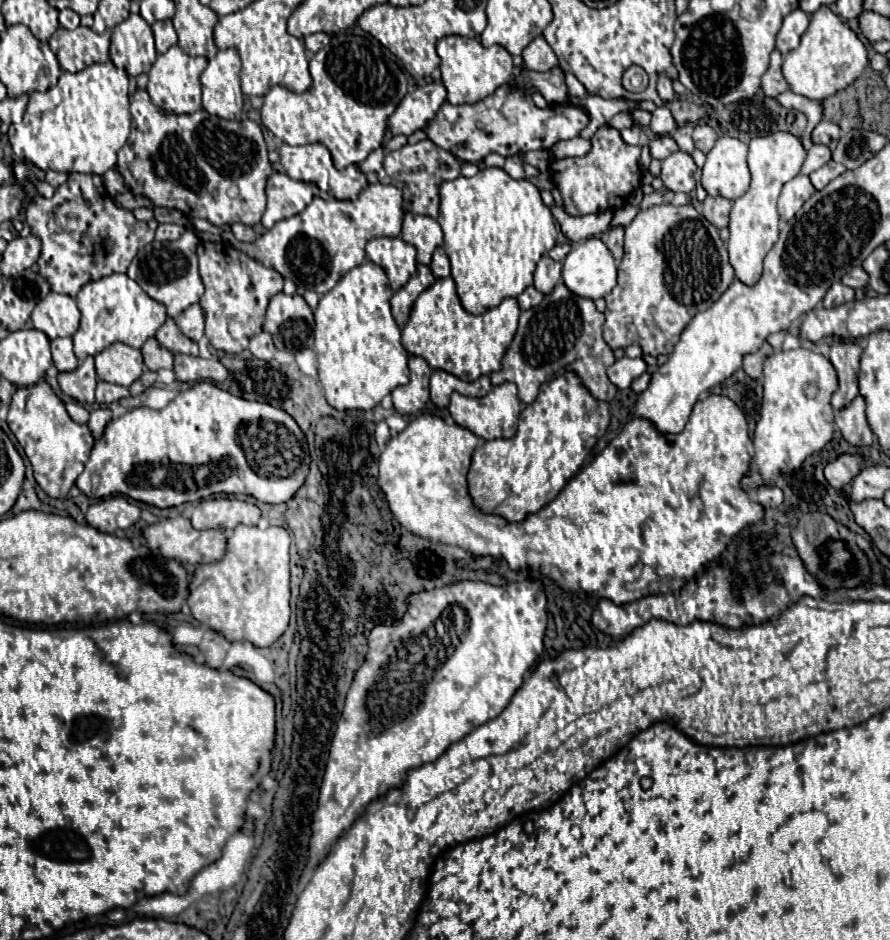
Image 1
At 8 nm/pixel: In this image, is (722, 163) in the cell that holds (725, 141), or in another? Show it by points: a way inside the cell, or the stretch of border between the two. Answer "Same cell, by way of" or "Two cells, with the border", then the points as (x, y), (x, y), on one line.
Same cell, by way of (717, 152)

